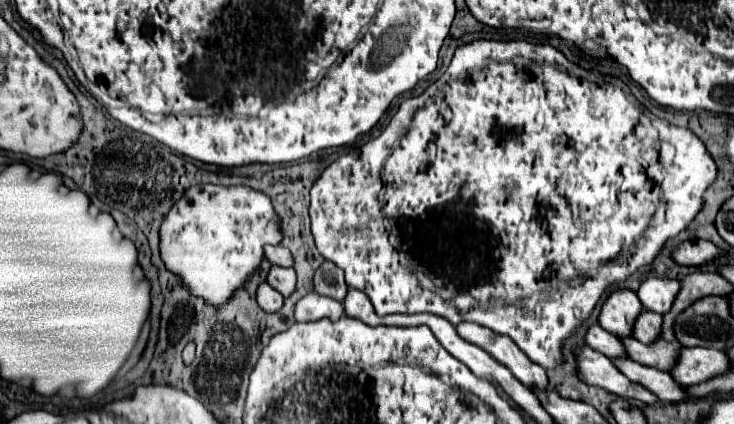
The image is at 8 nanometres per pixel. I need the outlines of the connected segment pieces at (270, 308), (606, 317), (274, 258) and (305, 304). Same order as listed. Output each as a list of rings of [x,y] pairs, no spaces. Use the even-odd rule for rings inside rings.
[[[261,282],[257,288],[257,304],[265,312],[277,312],[283,306],[283,296],[275,288],[271,288],[267,282]]]
[[[619,288],[609,294],[599,312],[599,326],[615,336],[631,336],[631,320],[639,316],[641,302],[633,290]]]
[[[265,246],[263,250],[265,250],[265,258],[271,264],[293,266],[293,258],[291,258],[291,252],[287,252],[287,248],[283,248],[283,246]]]
[[[309,292],[295,306],[297,322],[311,322],[311,320],[321,320],[321,318],[339,320],[341,316],[343,316],[343,304],[329,296],[321,296],[317,292]]]

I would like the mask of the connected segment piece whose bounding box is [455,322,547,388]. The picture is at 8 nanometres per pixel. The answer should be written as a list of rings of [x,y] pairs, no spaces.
[[[459,322],[455,328],[463,340],[467,340],[479,348],[485,348],[485,352],[489,352],[495,360],[505,364],[515,374],[515,378],[519,382],[523,382],[525,386],[547,388],[545,368],[531,362],[525,356],[525,352],[521,352],[519,346],[515,346],[513,340],[509,340],[507,336],[495,334],[489,328],[483,328],[475,322]]]

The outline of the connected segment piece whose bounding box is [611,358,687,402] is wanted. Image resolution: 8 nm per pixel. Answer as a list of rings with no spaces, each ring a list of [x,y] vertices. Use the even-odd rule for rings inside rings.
[[[613,358],[611,360],[615,364],[615,368],[619,368],[619,372],[623,372],[629,380],[645,386],[649,392],[655,392],[655,396],[661,402],[679,402],[687,396],[683,396],[683,386],[675,384],[669,376],[669,372],[657,370],[657,368],[649,368],[643,364],[637,364],[629,358]]]

